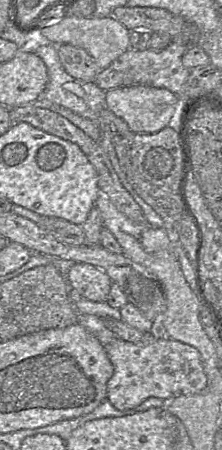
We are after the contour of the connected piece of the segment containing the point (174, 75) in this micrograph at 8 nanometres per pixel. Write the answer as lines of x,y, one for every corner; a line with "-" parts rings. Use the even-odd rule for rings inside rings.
172,41
160,52
151,49
137,51
130,48
113,61
108,68
100,71
95,79
95,84
105,92
121,87
145,86
167,89
173,94
179,95
190,73
190,70
182,64
182,57
187,49
188,47
183,41

